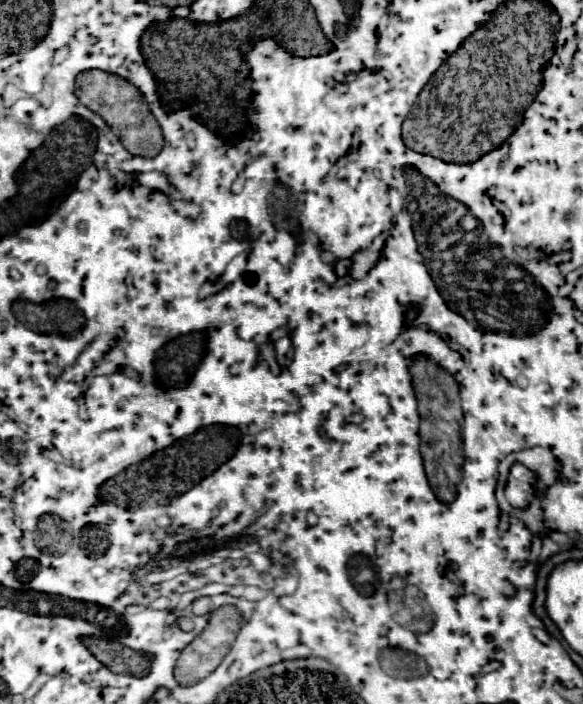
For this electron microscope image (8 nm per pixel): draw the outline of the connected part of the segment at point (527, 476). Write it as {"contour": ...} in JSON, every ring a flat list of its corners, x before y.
{"contour":[[515,463,506,482,505,497,513,507,525,509,531,504,530,488,534,488,535,484,534,473,524,465]]}

